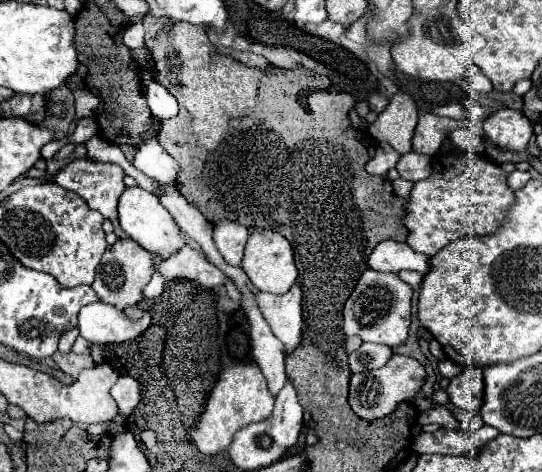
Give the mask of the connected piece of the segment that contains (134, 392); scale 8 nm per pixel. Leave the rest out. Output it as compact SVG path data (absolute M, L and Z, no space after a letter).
M128 375L118 377L118 381L114 383L114 387L112 387L110 393L112 393L118 409L120 409L122 413L126 413L126 415L130 415L132 409L134 409L134 407L138 405L138 401L140 401L138 381L132 379L132 377L128 377Z

